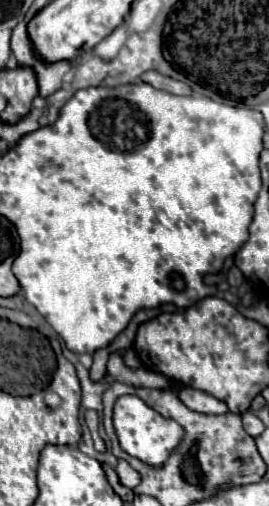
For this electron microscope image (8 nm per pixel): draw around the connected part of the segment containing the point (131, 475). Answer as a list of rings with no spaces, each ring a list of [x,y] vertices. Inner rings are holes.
[[[120,459],[120,461],[118,461],[118,465],[116,465],[116,473],[118,473],[120,483],[122,483],[124,487],[134,489],[134,487],[140,483],[140,473],[138,473],[136,469],[132,469],[132,467],[130,467],[130,463],[128,463],[128,461],[124,461],[124,459]]]

